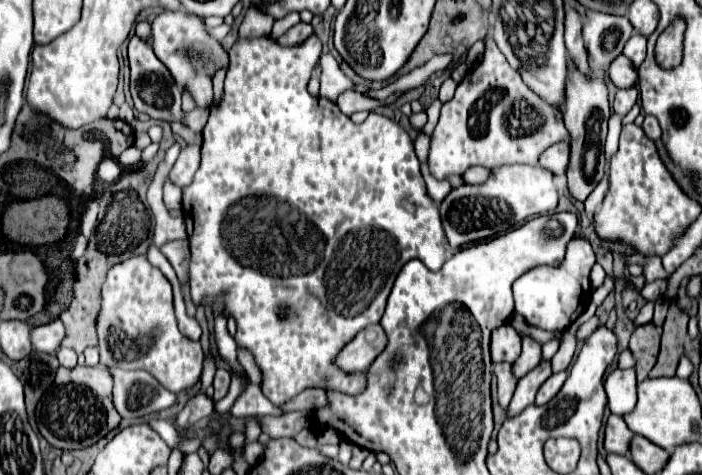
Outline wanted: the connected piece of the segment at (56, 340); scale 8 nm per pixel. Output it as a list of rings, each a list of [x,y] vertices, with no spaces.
[[[52,320],[36,326],[30,330],[30,340],[38,352],[56,352],[60,348],[60,340],[64,340],[64,324],[60,324],[60,320]]]

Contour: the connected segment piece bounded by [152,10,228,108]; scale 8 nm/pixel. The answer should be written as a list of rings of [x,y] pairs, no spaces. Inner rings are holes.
[[[182,10],[162,12],[152,22],[152,38],[152,48],[156,56],[172,72],[174,80],[192,92],[200,108],[208,108],[208,104],[212,102],[212,74],[218,68],[228,66],[228,52],[220,46],[220,42],[208,36],[202,18],[190,16]]]

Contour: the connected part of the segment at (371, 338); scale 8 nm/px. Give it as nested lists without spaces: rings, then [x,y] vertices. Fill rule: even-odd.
[[[380,324],[366,326],[338,352],[334,362],[346,374],[364,372],[368,364],[372,364],[374,356],[378,356],[384,350],[384,344],[386,344],[386,336]]]

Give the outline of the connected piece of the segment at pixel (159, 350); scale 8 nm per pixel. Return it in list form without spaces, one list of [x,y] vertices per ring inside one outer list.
[[[134,256],[124,260],[108,270],[106,282],[100,290],[100,312],[96,318],[96,332],[98,332],[98,348],[100,348],[100,364],[102,366],[116,366],[126,370],[146,370],[150,372],[166,390],[180,392],[192,388],[200,380],[202,372],[202,346],[200,342],[192,342],[178,330],[178,322],[172,308],[172,286],[168,284],[166,276],[148,264],[144,256]]]

